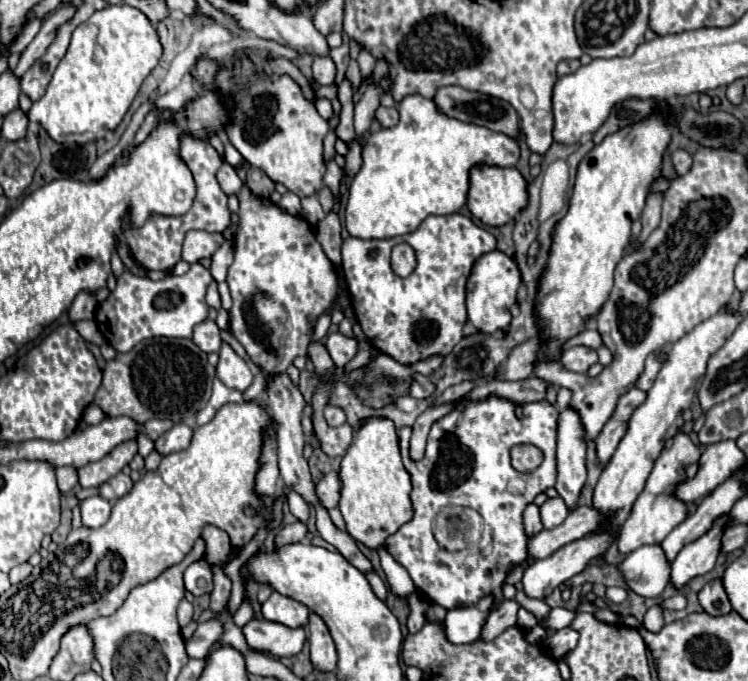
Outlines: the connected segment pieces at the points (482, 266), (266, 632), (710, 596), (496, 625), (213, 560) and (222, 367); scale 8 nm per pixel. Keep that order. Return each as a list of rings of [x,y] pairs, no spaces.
[[[493,250],[485,256],[481,256],[473,272],[467,280],[467,320],[471,326],[475,326],[479,332],[493,334],[495,330],[503,330],[511,322],[511,304],[517,300],[517,290],[521,284],[521,272],[513,258],[505,256],[499,250]]]
[[[251,620],[243,626],[243,634],[251,648],[277,658],[299,654],[307,640],[305,628],[289,628],[269,620]]]
[[[711,580],[701,588],[699,604],[711,616],[723,616],[723,614],[731,612],[731,604],[729,604],[729,598],[723,590],[721,580]]]
[[[505,600],[501,604],[501,608],[491,610],[483,628],[481,628],[479,638],[481,640],[495,640],[503,630],[515,626],[517,624],[517,610],[519,610],[519,604],[511,602],[511,600]]]
[[[207,524],[201,532],[201,538],[205,540],[205,560],[209,564],[221,564],[229,556],[231,540],[225,530]]]
[[[227,344],[221,346],[219,352],[219,364],[217,364],[217,378],[239,392],[247,390],[253,382],[253,374],[243,358],[239,358]]]

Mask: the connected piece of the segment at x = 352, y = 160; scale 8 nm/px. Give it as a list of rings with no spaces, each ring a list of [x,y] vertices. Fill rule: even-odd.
[[[355,140],[349,146],[349,154],[345,156],[345,162],[347,162],[347,166],[345,166],[347,174],[355,176],[359,172],[359,168],[361,168],[361,144],[359,144],[359,140]]]

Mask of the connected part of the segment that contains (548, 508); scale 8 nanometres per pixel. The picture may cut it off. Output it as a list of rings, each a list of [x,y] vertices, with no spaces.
[[[557,496],[557,498],[553,498],[553,500],[547,500],[543,506],[541,506],[541,522],[543,522],[543,526],[547,528],[547,530],[551,530],[551,528],[555,528],[555,526],[559,526],[565,518],[567,518],[567,506],[565,506],[565,502]]]

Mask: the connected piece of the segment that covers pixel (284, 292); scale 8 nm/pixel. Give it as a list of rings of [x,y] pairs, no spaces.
[[[247,186],[237,194],[239,198],[239,222],[235,232],[235,258],[227,268],[227,284],[231,290],[233,306],[231,316],[231,334],[247,350],[251,362],[263,370],[265,378],[283,374],[287,366],[297,356],[305,356],[311,342],[311,330],[321,314],[329,312],[337,296],[337,274],[333,262],[325,256],[321,244],[315,238],[315,230],[301,218],[291,216],[279,208],[279,204],[265,202],[265,198],[253,194]]]

